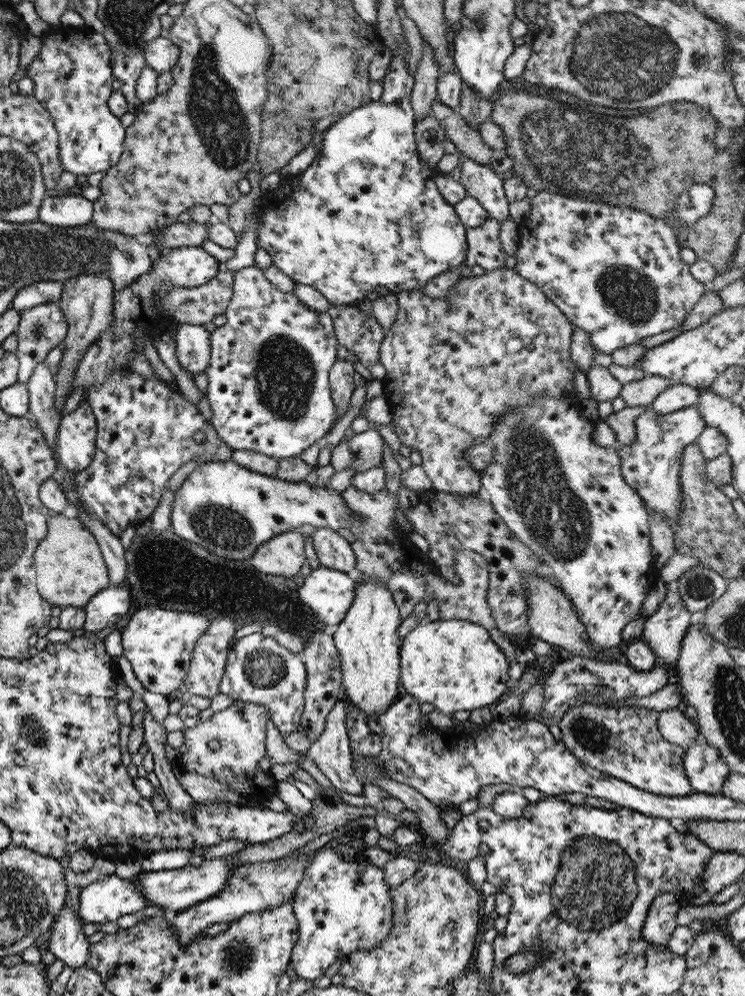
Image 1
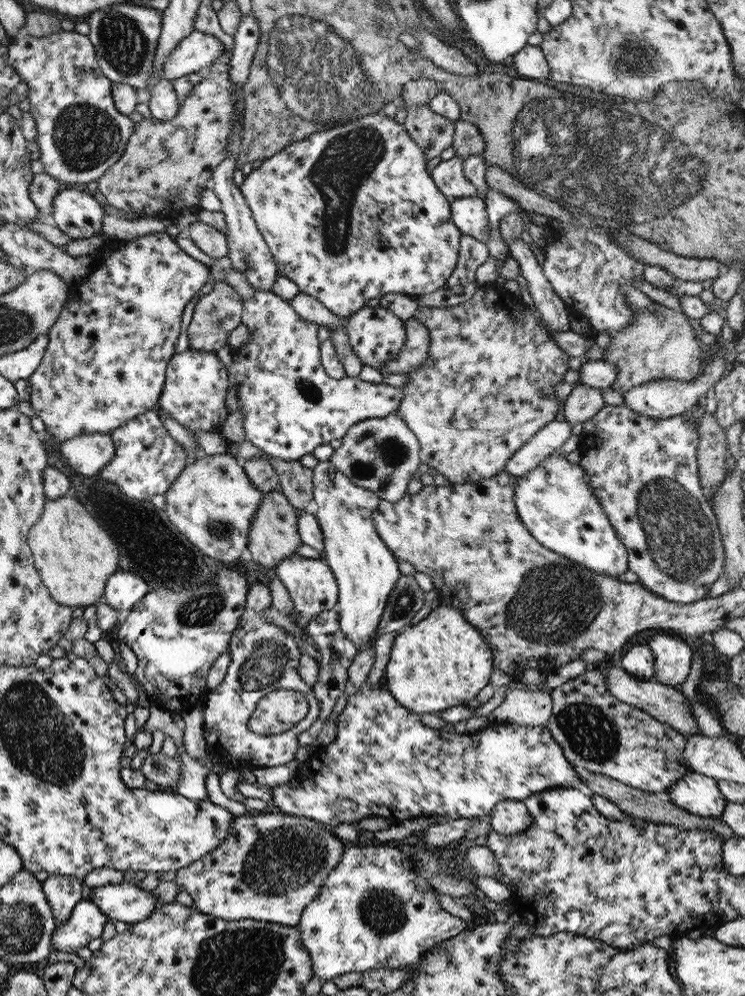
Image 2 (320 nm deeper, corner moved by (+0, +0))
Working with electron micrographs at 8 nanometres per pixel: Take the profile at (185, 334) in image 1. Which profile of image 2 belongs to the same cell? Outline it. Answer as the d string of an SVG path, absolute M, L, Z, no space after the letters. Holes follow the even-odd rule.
M187 348L174 353L168 360L164 385L157 401L158 408L193 434L197 431L213 433L215 427L228 415L225 394L229 388L226 368L215 353Z

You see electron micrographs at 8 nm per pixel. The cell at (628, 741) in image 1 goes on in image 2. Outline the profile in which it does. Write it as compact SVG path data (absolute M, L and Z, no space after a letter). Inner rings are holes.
M591 667L580 676L552 688L549 691L552 710L546 722L547 730L571 766L607 776L631 788L665 793L679 778L690 772L683 756L686 743L684 736L640 709L613 698L607 690L603 674Z

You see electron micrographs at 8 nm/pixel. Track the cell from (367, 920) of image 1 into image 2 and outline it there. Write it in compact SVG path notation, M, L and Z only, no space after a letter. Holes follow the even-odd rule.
M346 844L339 862L325 877L318 895L296 924L309 953L312 977L332 980L345 972L403 968L441 941L464 930L464 920L441 909L434 889L410 871L397 848Z

